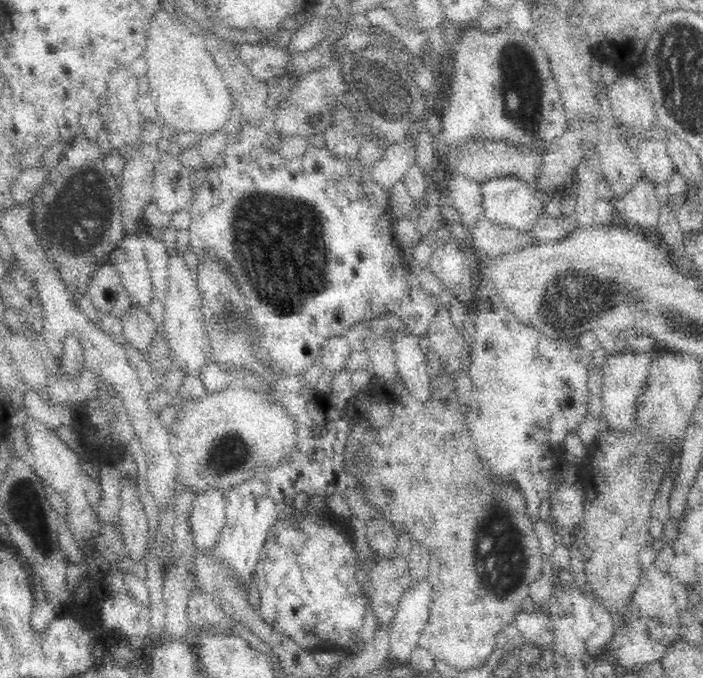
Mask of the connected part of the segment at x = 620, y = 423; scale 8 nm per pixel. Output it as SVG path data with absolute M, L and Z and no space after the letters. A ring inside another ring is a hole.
M622 347L615 353L610 353L605 358L601 371L603 376L603 385L601 386L602 395L601 404L603 405L602 415L604 422L602 426L605 428L616 429L622 433L631 433L637 421L637 404L640 403L640 398L645 392L645 385L650 376L650 366L652 366L652 354L649 352L634 353L634 351Z

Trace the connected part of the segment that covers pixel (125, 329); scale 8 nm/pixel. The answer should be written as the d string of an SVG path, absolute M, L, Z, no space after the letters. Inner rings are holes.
M131 306L128 314L124 314L116 331L130 340L130 344L139 351L145 352L161 331L152 314L140 307Z

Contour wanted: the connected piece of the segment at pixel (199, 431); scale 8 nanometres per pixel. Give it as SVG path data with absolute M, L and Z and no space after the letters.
M320 361L320 366L318 366L318 380L314 382L315 385L310 384L309 388L306 388L302 384L302 376L286 376L286 378L278 378L274 380L274 398L280 400L280 404L270 404L266 398L260 398L256 392L252 390L238 390L234 388L232 392L218 392L218 400L216 400L216 394L210 394L210 396L204 396L200 402L196 402L194 406L190 406L184 414L184 426L180 428L178 435L170 435L169 440L172 446L171 452L177 460L177 483L176 489L179 493L185 488L193 488L197 494L206 494L210 490L218 489L225 492L225 505L226 505L226 522L222 528L222 534L220 540L213 544L212 547L212 558L220 560L224 567L232 568L236 572L235 578L239 582L239 586L235 587L235 591L241 591L248 593L248 586L250 586L250 580L252 580L252 574L257 571L258 559L260 558L262 549L264 548L264 543L266 542L266 537L268 533L273 532L272 526L280 512L282 511L282 502L284 500L292 500L296 494L307 494L307 495L344 495L346 490L350 486L348 482L347 472L345 470L345 444L347 443L347 436L349 435L349 420L348 417L342 418L338 425L330 425L330 433L326 434L324 430L320 430L320 426L326 426L326 414L328 414L328 402L322 394L328 395L333 386L335 376L338 376L332 368L326 368L322 366Z

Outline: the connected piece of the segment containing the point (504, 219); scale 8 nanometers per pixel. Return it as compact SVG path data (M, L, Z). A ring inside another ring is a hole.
M505 176L487 180L482 183L481 188L482 207L486 219L491 224L502 226L504 228L518 228L518 230L532 230L532 226L538 222L540 217L545 216L548 196L546 193L536 191L534 182L531 180L522 180L518 176Z

